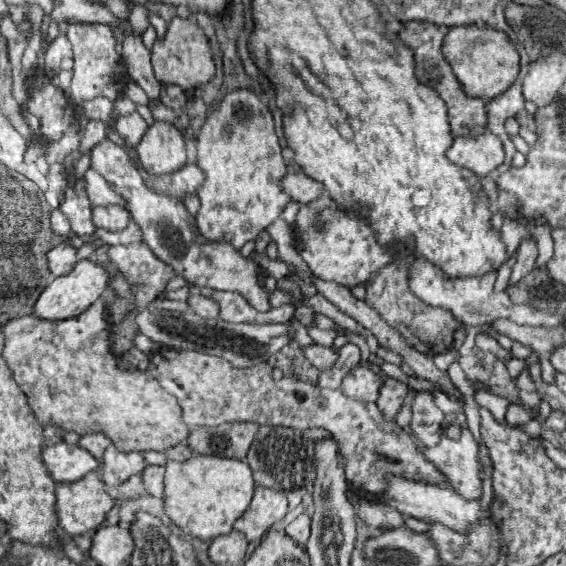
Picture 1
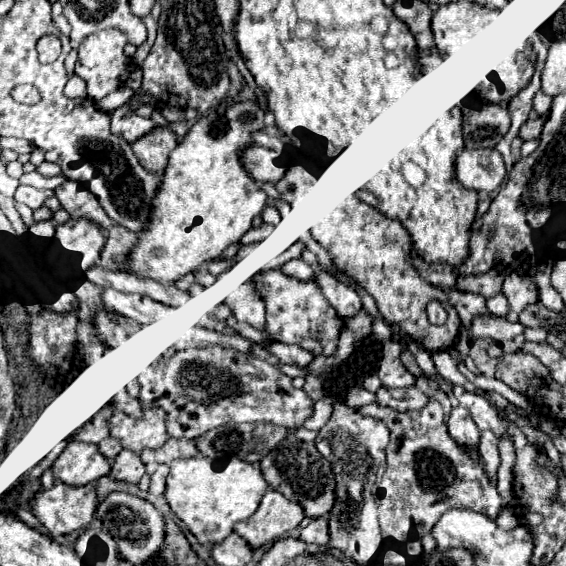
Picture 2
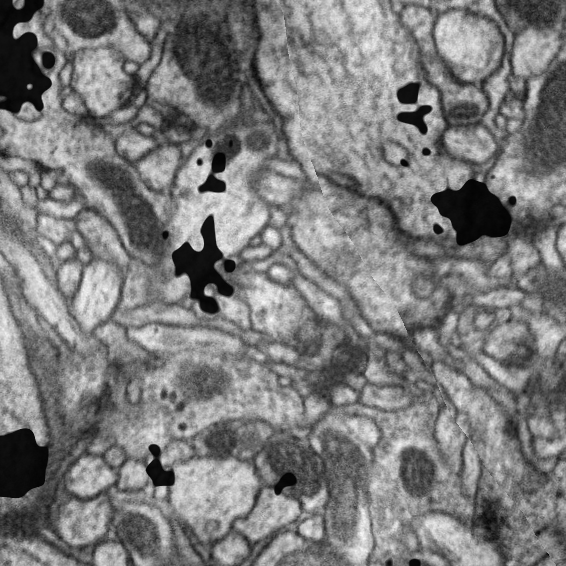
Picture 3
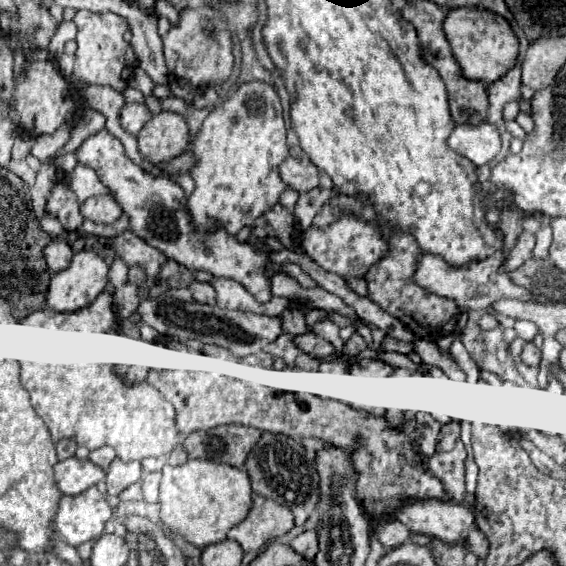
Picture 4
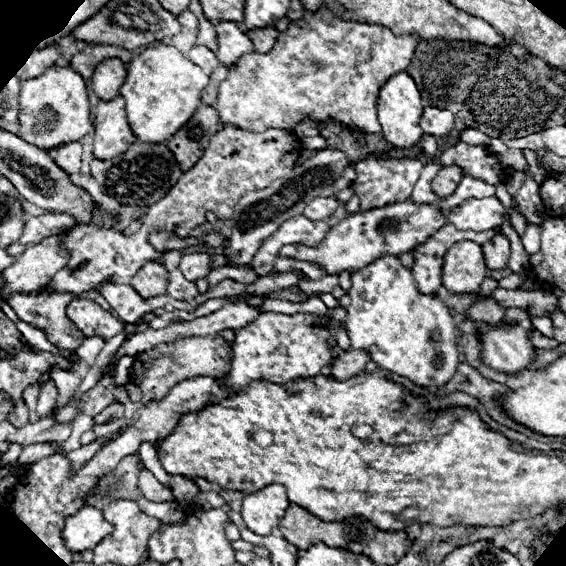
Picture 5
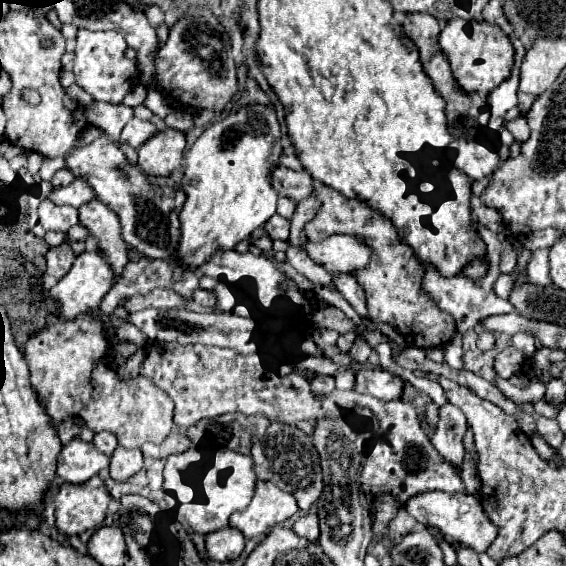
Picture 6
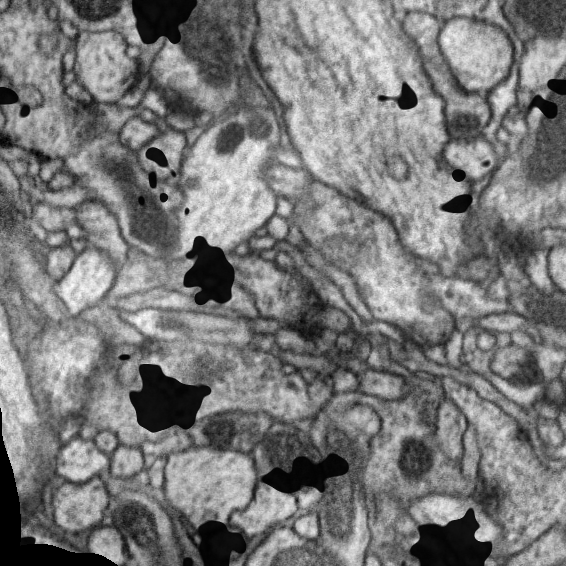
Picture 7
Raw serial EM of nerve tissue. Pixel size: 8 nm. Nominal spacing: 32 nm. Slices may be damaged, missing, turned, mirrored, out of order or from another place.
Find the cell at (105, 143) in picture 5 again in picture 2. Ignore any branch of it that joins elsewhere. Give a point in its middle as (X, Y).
(276, 517)

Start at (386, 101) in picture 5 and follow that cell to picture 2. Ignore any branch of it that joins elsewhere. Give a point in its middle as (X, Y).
(77, 244)

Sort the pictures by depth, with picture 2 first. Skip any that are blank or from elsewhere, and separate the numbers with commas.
2, 3, 7, 6, 4, 1, 5

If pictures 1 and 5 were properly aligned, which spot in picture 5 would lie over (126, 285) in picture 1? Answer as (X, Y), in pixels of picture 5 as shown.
(380, 160)

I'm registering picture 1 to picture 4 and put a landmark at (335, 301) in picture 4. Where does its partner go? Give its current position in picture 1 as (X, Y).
(334, 307)

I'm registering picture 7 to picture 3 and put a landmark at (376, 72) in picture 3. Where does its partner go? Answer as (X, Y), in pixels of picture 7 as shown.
(379, 79)

